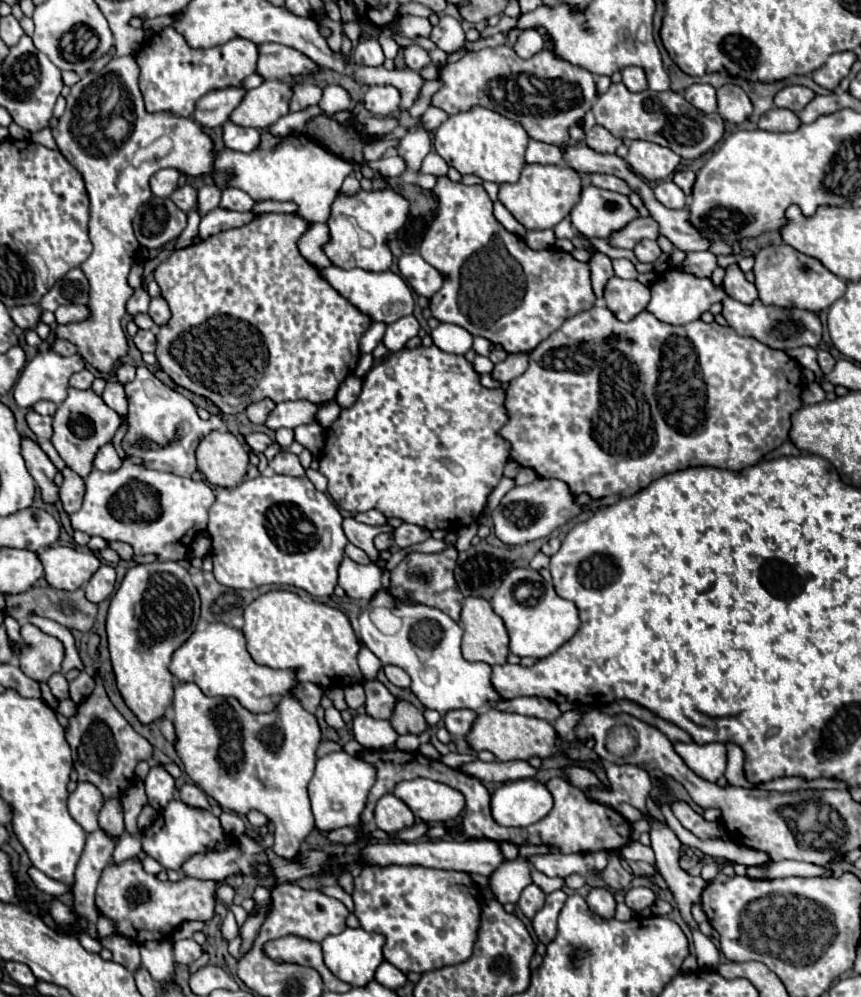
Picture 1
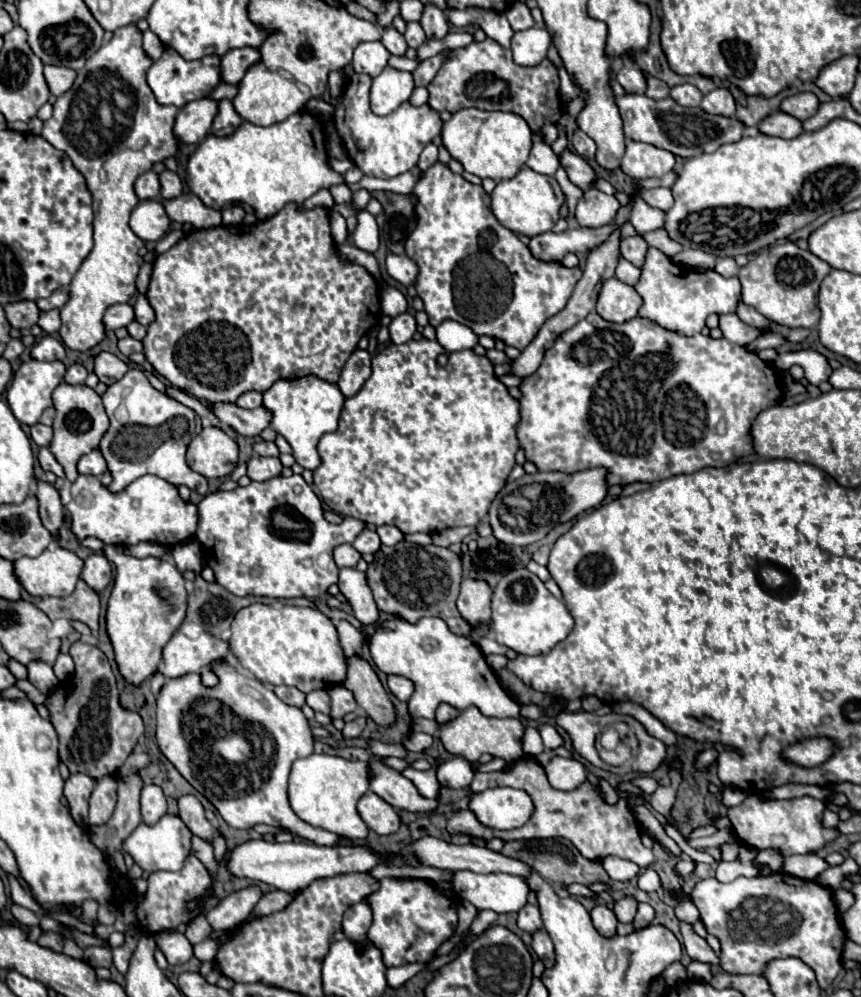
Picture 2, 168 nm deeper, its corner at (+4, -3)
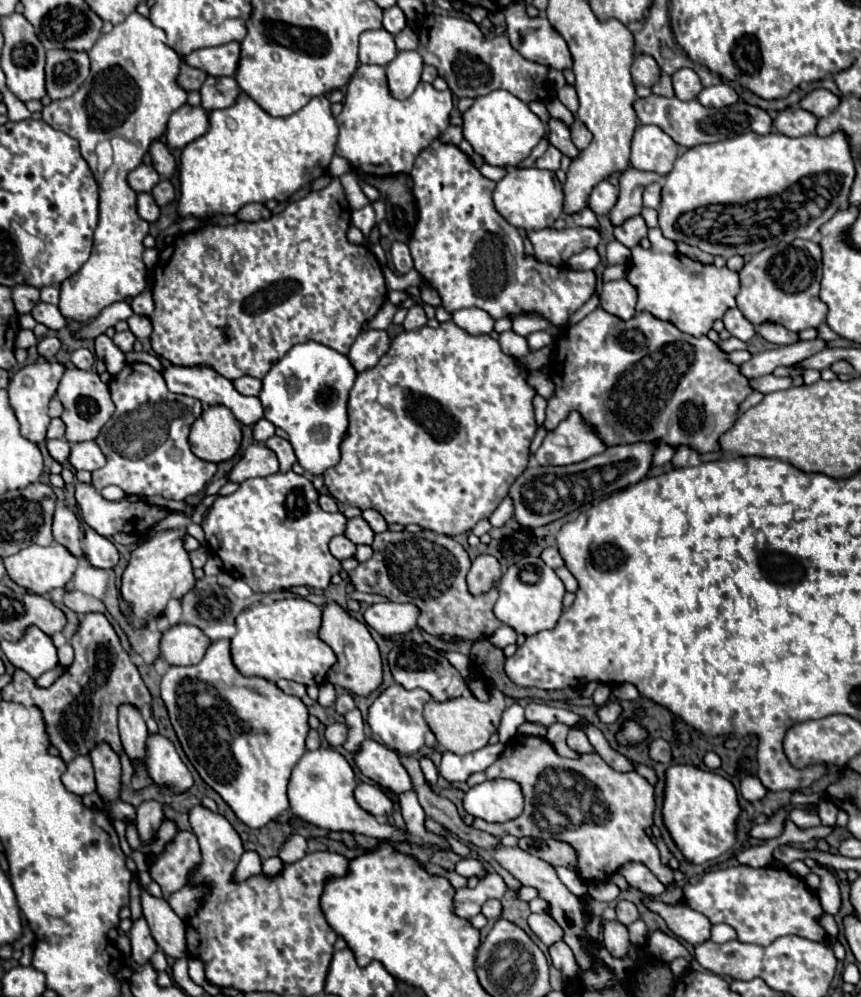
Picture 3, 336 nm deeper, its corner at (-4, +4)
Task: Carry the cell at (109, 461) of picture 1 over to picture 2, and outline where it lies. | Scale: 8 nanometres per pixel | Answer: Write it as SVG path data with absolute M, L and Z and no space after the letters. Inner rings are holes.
M92 450L90 454L84 454L78 460L78 474L92 474L92 476L100 476L106 472L106 460L100 454L100 450Z

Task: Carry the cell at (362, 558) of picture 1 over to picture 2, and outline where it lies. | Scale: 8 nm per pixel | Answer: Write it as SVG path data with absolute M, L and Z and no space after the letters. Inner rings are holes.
M340 544L334 550L334 562L338 568L346 568L346 566L356 566L356 562L360 560L360 552L356 552L350 544Z

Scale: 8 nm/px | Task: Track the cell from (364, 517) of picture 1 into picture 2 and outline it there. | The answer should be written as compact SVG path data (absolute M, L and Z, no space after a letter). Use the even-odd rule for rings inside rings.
M292 474L288 478L284 476L276 476L276 478L270 478L266 482L250 482L248 486L244 488L234 488L230 492L212 492L208 494L200 504L198 504L198 526L196 526L196 534L194 538L200 542L202 546L202 552L204 552L204 560L206 560L206 566L210 566L216 574L216 582L220 586L224 586L226 590L230 590L232 594L236 596L264 596L264 598L296 598L296 596L306 596L306 598L320 598L322 594L328 592L328 588L332 584L338 582L338 566L334 564L334 558L332 558L332 550L338 546L338 544L344 544L344 542L352 542L362 530L364 530L364 522L356 520L356 518L344 518L342 524L330 524L324 520L322 516L322 502L318 496L314 496L314 490L304 482L302 476L298 474Z

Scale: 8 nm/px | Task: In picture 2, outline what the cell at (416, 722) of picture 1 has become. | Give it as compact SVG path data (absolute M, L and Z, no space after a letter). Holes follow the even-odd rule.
M346 656L348 672L344 678L344 688L356 696L356 704L378 724L392 724L396 720L394 706L380 684L374 668L362 656Z

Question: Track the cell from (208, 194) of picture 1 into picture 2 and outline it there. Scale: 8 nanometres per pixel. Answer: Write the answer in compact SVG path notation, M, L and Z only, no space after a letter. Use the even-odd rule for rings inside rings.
M186 192L178 198L164 200L158 198L160 204L164 204L164 210L168 212L168 218L180 224L190 224L194 228L214 228L222 224L220 212L206 208L194 194Z

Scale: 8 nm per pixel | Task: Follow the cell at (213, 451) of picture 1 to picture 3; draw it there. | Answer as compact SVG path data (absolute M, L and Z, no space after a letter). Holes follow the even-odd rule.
M208 407L192 425L190 445L192 453L210 463L222 463L240 449L242 431L234 415L222 407Z

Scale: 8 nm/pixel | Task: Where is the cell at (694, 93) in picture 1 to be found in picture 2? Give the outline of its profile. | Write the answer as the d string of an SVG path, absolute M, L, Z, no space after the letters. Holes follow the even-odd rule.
M678 84L670 88L670 98L676 100L680 106L700 106L702 92L692 84Z

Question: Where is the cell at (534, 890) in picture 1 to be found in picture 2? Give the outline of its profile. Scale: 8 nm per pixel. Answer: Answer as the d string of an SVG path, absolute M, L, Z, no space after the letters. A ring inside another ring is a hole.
M526 904L520 912L518 912L518 928L522 928L528 934L534 934L536 930L542 928L542 918L540 918L540 910L538 906Z

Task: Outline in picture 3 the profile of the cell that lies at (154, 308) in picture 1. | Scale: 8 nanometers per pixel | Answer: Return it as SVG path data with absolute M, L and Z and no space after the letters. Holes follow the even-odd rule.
M146 289L146 291L142 291L138 297L134 297L132 299L132 309L134 309L134 313L138 313L138 315L152 315L152 311L154 311L154 299L152 298L152 291L150 289Z

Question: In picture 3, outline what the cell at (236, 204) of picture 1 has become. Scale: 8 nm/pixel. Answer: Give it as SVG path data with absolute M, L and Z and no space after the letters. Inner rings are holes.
M248 203L236 213L236 217L240 221L260 221L260 219L268 219L270 211L260 203Z

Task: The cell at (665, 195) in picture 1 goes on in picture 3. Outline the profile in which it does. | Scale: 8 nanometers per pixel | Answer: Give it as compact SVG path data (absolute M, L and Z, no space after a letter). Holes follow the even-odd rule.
M660 183L648 185L648 189L644 189L644 207L658 209L660 201L662 201L662 185Z

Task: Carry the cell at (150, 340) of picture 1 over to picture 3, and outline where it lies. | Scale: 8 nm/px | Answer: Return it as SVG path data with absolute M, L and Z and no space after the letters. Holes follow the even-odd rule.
M124 331L124 333L116 333L112 341L114 341L116 345L120 345L120 349L122 349L124 353L130 353L130 351L132 351L132 345L134 345L134 341L136 341L136 337L134 337L132 331Z

